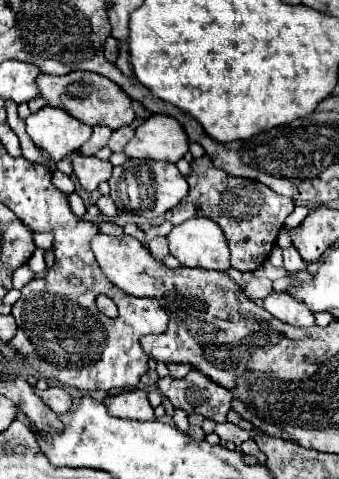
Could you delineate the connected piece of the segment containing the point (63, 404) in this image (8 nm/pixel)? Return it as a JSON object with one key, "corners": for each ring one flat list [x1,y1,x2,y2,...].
{"corners":[[53,386,53,388,47,388,47,390,35,390,35,392,43,398,43,402,55,414,65,414,71,408,71,394,61,386]]}

